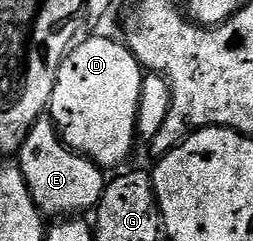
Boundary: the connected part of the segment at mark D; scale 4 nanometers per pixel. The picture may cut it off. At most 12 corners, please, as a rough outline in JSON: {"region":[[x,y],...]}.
{"region":[[94,36],[62,60],[48,116],[110,171],[134,149],[144,70]]}

